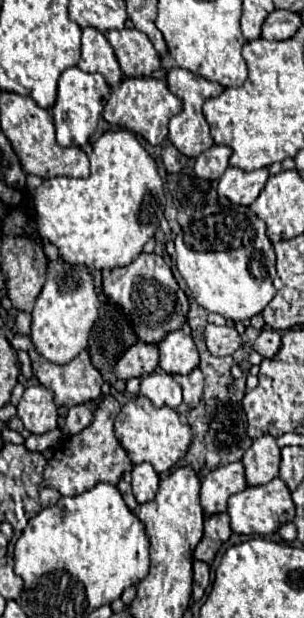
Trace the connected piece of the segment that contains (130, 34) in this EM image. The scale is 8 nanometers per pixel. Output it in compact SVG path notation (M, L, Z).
M121 29L105 31L103 35L115 49L115 57L127 77L149 77L161 67L159 55L145 33L137 29Z

